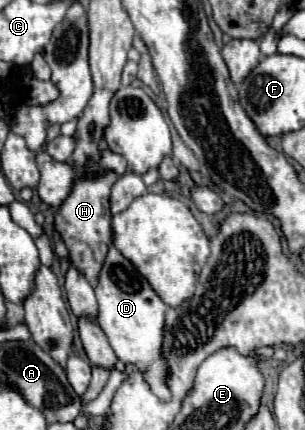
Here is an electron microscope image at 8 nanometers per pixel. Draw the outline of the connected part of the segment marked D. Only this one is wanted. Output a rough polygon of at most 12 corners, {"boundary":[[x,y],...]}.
{"boundary":[[116,247],[98,325],[116,357],[170,401],[166,305]]}

